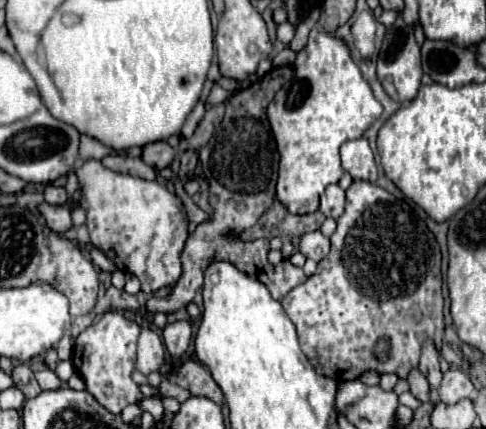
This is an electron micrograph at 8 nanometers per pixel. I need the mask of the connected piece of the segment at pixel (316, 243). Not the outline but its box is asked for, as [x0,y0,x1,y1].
[299,231,329,261]

